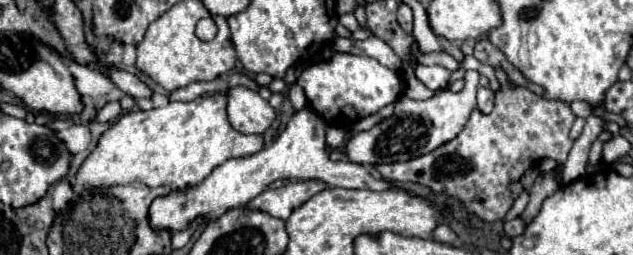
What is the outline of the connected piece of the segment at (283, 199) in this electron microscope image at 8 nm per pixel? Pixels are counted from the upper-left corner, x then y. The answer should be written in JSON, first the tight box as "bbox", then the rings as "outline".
{"bbox":[247,179,329,219],"outline":[[[319,179],[291,181],[279,189],[263,191],[261,195],[257,195],[257,199],[249,201],[247,205],[249,205],[249,209],[259,209],[259,211],[265,211],[273,217],[287,219],[295,207],[299,207],[309,197],[313,197],[315,193],[319,193],[327,187],[329,185],[325,181],[319,181]]]}

